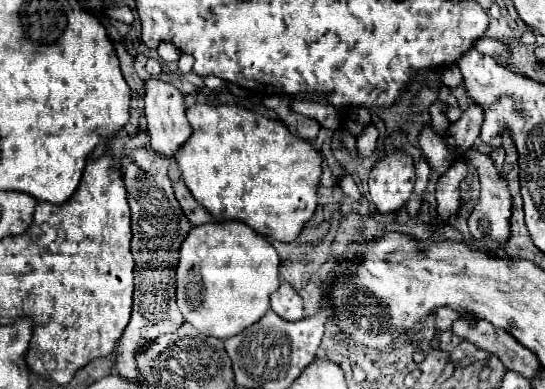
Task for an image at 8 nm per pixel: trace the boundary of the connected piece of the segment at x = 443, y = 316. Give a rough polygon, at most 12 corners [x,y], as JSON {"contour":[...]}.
{"contour":[[449,307],[435,311],[437,335],[451,329],[453,321],[459,317],[457,311]]}

